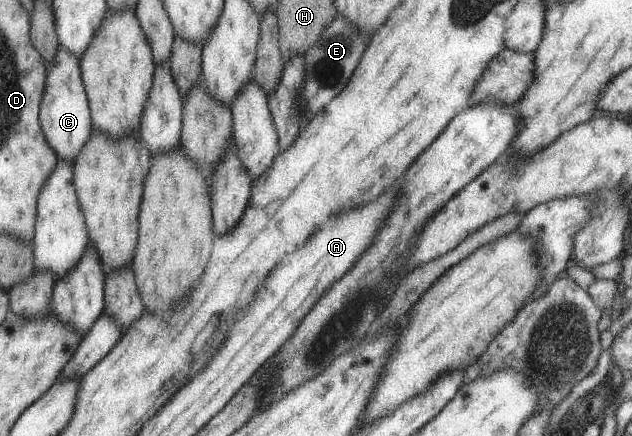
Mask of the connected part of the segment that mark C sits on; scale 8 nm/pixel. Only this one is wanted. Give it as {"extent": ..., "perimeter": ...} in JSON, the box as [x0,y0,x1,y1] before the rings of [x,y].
{"extent":[38,48,94,162],"perimeter":[[[57,48],[51,63],[47,63],[45,72],[45,88],[38,108],[38,120],[49,148],[57,154],[57,158],[72,162],[81,146],[87,142],[94,128],[90,118],[90,110],[82,83],[79,59],[67,50]]]}

